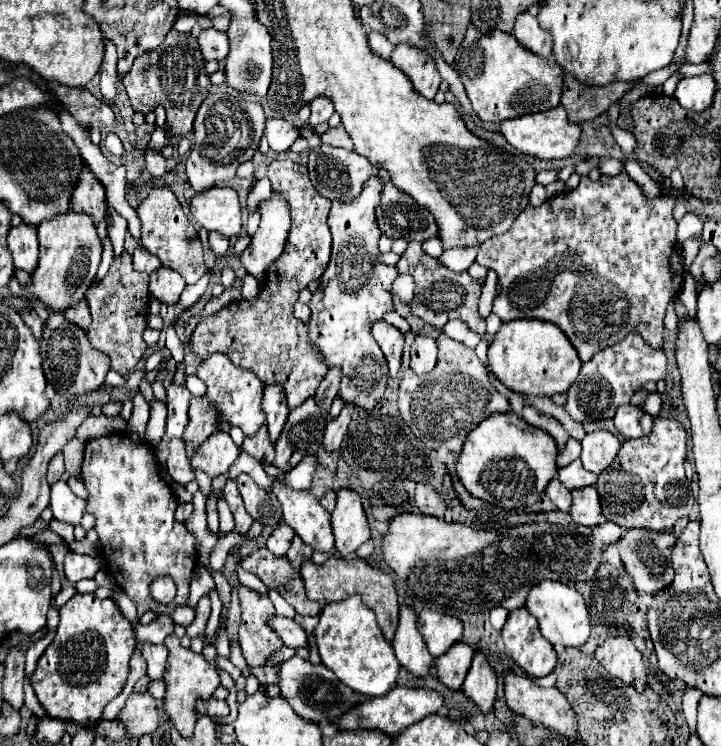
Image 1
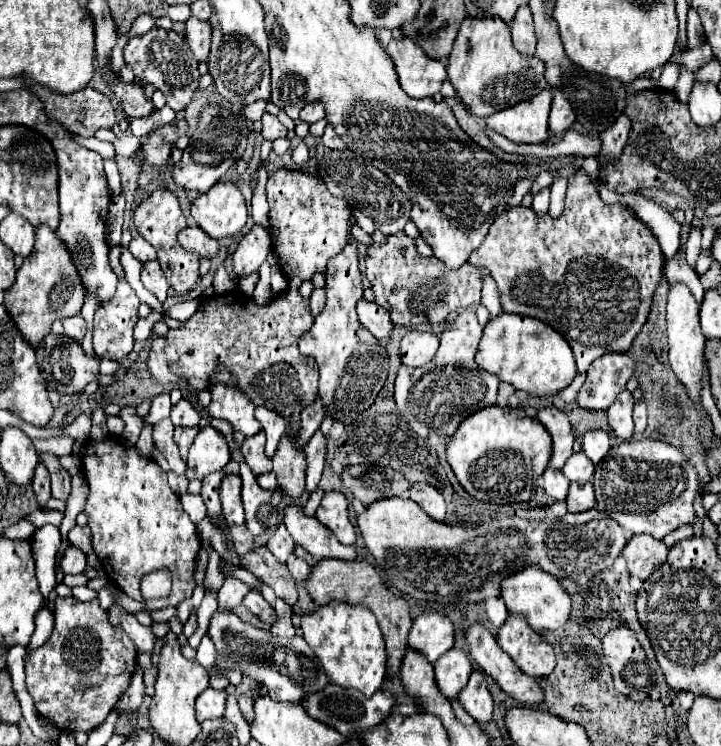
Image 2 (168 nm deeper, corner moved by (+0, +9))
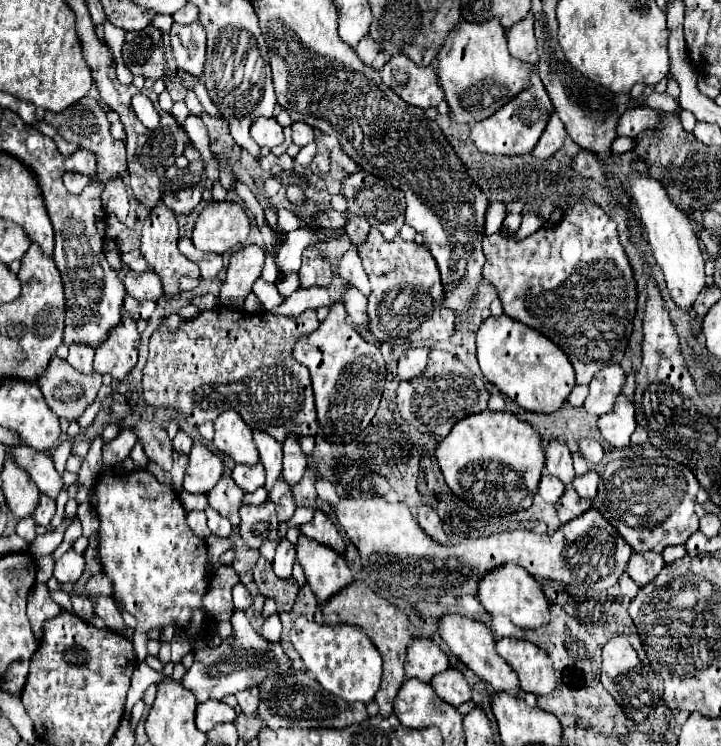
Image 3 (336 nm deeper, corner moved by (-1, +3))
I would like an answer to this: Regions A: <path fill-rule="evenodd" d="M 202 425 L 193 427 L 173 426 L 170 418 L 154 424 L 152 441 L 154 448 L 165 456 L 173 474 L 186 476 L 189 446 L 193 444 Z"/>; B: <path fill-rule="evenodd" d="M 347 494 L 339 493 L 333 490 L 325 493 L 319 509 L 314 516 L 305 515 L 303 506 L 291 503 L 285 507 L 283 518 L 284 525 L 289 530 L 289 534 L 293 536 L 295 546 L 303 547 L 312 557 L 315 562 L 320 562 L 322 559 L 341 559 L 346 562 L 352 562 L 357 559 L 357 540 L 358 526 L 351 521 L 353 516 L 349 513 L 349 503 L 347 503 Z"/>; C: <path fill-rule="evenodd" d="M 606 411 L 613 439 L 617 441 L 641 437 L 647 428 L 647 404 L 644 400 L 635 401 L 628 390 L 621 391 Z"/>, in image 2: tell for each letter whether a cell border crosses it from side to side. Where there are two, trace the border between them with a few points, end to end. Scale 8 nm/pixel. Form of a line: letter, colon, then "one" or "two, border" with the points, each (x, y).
A: two, border (174, 426), (173, 437), (179, 454), (185, 461)
B: two, border (313, 516), (342, 542), (354, 544)
C: two, border (636, 401), (631, 412), (635, 436)

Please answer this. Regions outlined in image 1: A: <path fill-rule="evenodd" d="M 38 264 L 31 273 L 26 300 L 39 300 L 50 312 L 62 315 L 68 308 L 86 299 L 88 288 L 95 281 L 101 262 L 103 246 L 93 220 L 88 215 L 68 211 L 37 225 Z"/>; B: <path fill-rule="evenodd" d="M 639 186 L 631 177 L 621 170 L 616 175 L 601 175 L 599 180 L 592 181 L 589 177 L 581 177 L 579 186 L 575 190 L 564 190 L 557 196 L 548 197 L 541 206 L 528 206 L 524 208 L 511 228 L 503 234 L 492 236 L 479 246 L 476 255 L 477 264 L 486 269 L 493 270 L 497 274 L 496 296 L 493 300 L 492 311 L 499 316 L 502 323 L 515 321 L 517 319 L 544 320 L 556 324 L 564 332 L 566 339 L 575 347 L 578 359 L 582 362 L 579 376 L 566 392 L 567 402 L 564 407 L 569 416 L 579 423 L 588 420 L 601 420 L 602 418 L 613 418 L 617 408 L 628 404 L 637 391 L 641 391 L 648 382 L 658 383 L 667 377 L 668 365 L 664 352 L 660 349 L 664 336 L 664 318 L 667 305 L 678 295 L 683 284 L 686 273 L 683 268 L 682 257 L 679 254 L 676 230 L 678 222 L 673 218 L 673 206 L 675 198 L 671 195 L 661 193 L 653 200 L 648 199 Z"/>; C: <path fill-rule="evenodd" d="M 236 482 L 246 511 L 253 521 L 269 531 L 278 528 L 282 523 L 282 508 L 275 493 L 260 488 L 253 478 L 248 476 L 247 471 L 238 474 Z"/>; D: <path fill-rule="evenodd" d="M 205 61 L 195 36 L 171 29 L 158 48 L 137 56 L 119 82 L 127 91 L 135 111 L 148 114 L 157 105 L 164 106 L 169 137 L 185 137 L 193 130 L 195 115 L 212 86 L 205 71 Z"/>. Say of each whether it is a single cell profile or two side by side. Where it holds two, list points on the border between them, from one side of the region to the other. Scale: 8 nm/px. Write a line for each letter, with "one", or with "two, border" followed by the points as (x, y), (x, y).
A: one
B: two, border (659, 349), (650, 346), (636, 332), (630, 332), (616, 343), (597, 351), (582, 365)
C: one
D: one

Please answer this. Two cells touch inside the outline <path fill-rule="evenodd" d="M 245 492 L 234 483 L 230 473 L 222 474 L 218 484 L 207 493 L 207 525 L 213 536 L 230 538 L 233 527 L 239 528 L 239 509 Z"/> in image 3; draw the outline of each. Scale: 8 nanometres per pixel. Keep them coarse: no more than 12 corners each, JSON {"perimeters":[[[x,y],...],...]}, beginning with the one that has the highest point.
{"perimeters":[[[230,473],[207,493],[209,507],[239,528],[245,492]],[[206,507],[207,525],[213,536],[230,538],[233,530],[212,507]]]}

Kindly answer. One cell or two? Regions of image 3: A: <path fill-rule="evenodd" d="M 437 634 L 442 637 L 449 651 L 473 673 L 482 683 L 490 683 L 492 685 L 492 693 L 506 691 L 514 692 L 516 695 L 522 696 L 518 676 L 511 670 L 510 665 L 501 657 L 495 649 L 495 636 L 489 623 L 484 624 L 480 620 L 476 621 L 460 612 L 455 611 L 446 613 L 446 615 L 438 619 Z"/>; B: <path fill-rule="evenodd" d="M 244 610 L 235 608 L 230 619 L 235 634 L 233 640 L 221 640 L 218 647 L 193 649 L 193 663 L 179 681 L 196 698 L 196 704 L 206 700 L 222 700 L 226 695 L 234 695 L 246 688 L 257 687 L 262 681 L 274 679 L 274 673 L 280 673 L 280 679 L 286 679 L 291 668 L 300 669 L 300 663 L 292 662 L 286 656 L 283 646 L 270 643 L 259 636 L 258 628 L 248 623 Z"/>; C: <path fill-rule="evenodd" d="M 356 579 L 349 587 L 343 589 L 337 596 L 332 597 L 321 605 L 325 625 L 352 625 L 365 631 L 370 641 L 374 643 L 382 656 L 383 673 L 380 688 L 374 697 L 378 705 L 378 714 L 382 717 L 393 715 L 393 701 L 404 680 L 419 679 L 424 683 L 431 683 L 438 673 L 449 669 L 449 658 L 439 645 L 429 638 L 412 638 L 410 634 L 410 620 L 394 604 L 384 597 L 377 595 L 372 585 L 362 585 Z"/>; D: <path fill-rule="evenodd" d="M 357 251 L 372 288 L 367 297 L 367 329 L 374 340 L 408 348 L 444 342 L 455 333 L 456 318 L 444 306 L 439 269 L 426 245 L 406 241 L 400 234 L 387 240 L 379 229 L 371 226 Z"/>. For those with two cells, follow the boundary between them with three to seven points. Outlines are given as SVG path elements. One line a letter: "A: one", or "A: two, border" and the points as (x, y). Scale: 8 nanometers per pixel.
A: one
B: one
C: two, border (413, 638), (406, 649), (403, 666), (405, 679)
D: one

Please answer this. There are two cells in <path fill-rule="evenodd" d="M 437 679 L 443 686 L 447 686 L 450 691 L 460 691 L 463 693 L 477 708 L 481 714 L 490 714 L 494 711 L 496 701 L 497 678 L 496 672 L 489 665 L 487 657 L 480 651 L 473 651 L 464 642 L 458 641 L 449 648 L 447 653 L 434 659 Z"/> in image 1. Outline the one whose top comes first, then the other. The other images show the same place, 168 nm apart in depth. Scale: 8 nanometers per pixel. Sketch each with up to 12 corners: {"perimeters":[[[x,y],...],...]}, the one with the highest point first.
{"perimeters":[[[458,641],[434,659],[437,679],[460,691],[475,651]],[[475,651],[460,692],[481,714],[494,711],[496,672]]]}

